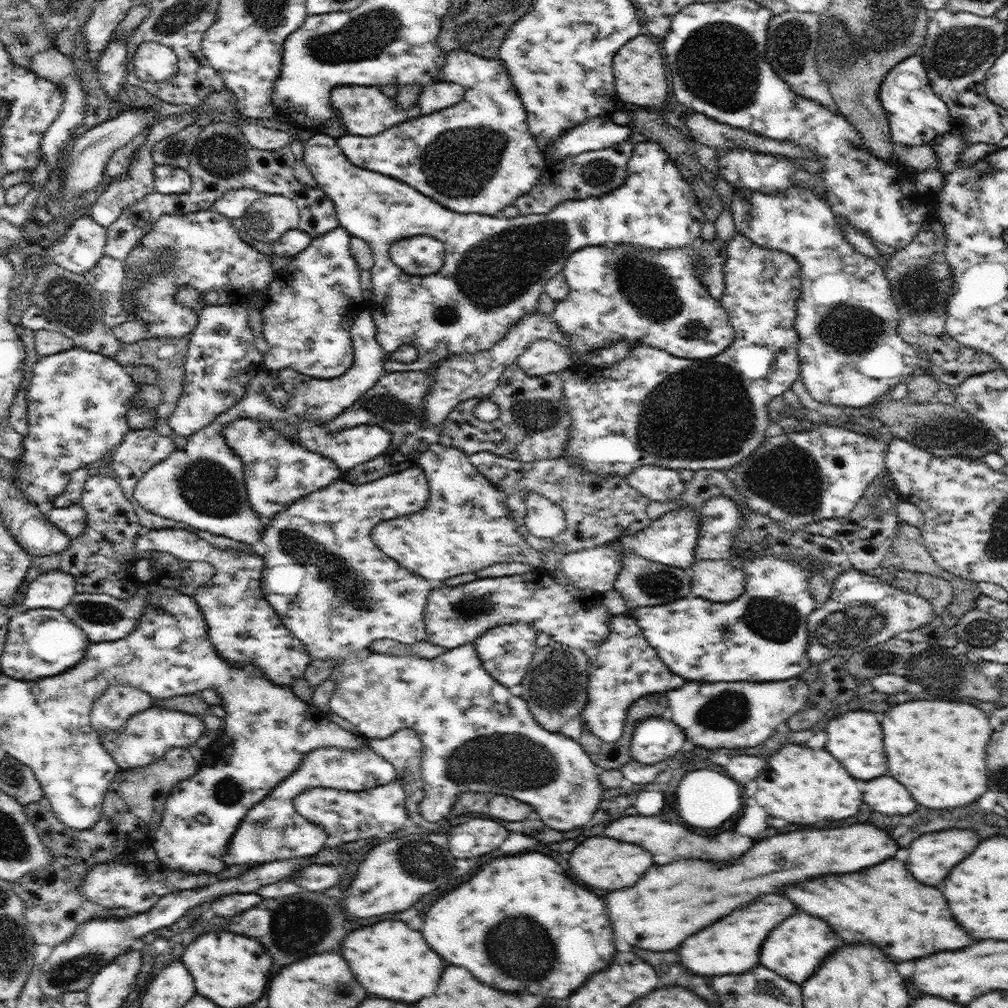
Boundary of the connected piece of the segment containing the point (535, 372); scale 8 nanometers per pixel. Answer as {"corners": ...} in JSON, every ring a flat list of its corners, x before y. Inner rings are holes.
{"corners":[[539,339,529,344,516,364,532,377,559,374,574,365,565,347,547,339]]}

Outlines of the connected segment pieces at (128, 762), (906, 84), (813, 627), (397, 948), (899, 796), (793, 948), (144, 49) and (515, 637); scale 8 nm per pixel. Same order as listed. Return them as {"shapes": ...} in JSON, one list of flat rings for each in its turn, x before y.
{"shapes":[[[153,704,148,710,130,717,120,732,98,730,101,743,121,769,138,768,158,762,171,748,187,748,207,734,208,729,199,715,170,710]],[[919,54,905,58,888,71,882,81,878,100,889,118,891,137,896,144,909,147,931,144,937,136,955,127,949,108,933,91,928,71]],[[856,569,842,573,831,590,831,596,818,609,814,609,807,620,808,648,807,657,811,664,818,665,832,656,850,658,857,652,863,651,894,637,900,632,911,631,928,624,935,616,929,600,906,592,900,588,894,588,892,584,882,581,879,577,869,576,865,571]],[[384,920,374,926,354,930,342,942,342,954,350,964,356,980,370,992,390,1000,416,1002,438,988,444,972,444,960,432,952,418,930,408,928,402,920]],[[880,776,876,780,868,780,864,802,888,816,896,816,896,814,904,816,916,810,916,800,892,776]],[[796,912,788,920,778,924,770,932,768,940,764,940,762,952,760,952,760,964,796,984,802,984,814,974,814,970,822,964,822,960,828,958,830,952,834,950,836,950,836,938,832,928,816,916,810,916,806,912,800,912,800,914]],[[148,41,136,49,133,58,135,75,146,82,162,82,176,74,178,61,172,48]],[[520,621,498,625,475,640,475,649,486,672,500,684,512,688,521,684,534,653,539,649,536,645,536,634,537,630]]]}

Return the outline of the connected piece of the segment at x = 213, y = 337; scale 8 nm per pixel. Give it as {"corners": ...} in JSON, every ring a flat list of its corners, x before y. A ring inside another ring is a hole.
{"corners":[[191,286,179,288,176,294,176,304,192,308,198,314,198,325,188,338,188,349,184,362,183,393,174,412,167,418,169,432,188,438,212,424,217,416,244,398,248,383,266,370,265,355,256,348,254,334,248,323,249,315,242,304,208,305,208,302,204,301,199,292]]}

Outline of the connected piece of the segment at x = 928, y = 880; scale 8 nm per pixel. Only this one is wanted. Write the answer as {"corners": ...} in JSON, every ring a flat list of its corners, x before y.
{"corners":[[946,830,946,832,938,832,938,834,922,834,920,838,916,838,910,846,910,856,908,856,908,870,914,874,916,880,924,882,924,884,940,884,948,872,960,862,964,860,966,854,972,854,972,850,980,844,980,838,976,836,976,832,970,830]]}

